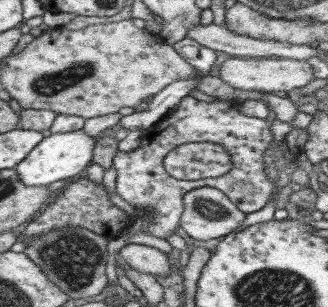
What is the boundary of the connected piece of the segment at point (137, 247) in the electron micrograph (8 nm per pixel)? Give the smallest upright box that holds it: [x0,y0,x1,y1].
[118,244,172,277]

